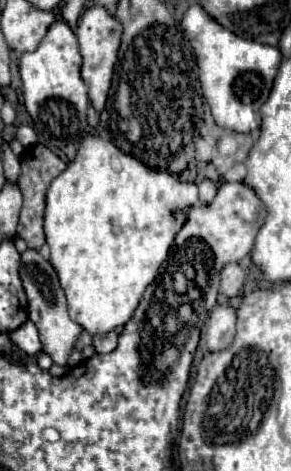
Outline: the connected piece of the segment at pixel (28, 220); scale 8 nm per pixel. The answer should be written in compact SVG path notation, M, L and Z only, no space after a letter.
M36 143L36 145L32 145L24 151L24 155L20 159L20 165L22 165L22 171L20 171L20 177L18 177L18 185L20 185L22 195L24 195L24 205L22 205L20 223L18 223L18 237L22 237L30 249L40 249L46 241L44 239L44 229L42 229L46 191L48 191L52 179L58 177L66 169L66 161L62 161L56 153L52 153L42 143Z

